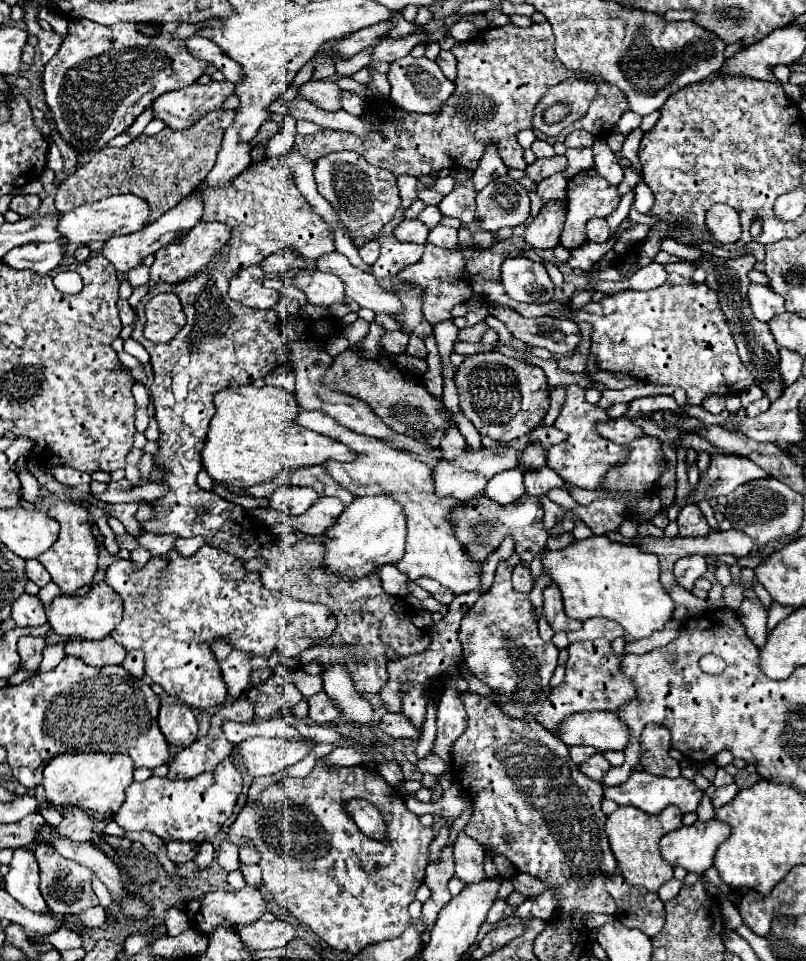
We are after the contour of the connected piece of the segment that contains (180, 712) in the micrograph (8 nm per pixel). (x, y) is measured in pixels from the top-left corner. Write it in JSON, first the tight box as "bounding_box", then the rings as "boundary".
{"bounding_box":[159,705,199,747],"boundary":[[[161,705],[159,709],[159,727],[173,747],[187,747],[197,739],[199,725],[195,713],[183,705]]]}

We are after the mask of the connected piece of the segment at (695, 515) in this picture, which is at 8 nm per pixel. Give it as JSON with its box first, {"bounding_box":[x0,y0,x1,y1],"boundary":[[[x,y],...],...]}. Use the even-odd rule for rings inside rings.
{"bounding_box":[677,505,711,537],"boundary":[[[685,505],[677,517],[681,537],[701,537],[711,531],[707,519],[697,505]]]}

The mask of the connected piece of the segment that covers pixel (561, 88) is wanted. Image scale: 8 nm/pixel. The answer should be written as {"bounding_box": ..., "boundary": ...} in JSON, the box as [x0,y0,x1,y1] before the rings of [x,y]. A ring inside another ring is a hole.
{"bounding_box":[533,79,597,135],"boundary":[[[567,79],[547,91],[547,95],[537,103],[535,115],[533,115],[533,125],[545,135],[559,135],[559,133],[571,125],[576,120],[584,116],[589,103],[593,101],[597,93],[597,85],[587,83],[583,79]],[[553,105],[565,105],[569,109],[569,114],[558,123],[547,123],[543,119],[543,113],[553,107]]]}

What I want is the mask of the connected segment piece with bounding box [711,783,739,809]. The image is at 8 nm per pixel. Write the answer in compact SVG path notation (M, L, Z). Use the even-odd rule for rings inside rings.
M731 783L731 785L723 785L723 787L717 787L717 789L715 789L715 793L713 793L713 797L711 797L713 807L717 809L717 807L721 807L721 805L729 803L737 793L739 793L739 787L737 787L735 783Z

